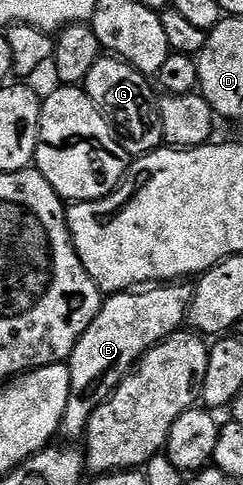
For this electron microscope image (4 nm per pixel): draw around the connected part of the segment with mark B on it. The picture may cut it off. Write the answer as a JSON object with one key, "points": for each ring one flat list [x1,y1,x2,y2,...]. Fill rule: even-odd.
{"points":[[159,285,138,293,112,295,104,302,91,328,77,341,69,360,71,388,61,428,62,438,67,438,64,440,82,440,91,414,114,393,120,381,131,374,131,368,151,348,170,339,182,328,179,326,184,326,191,296,192,292,186,291,183,285]]}

